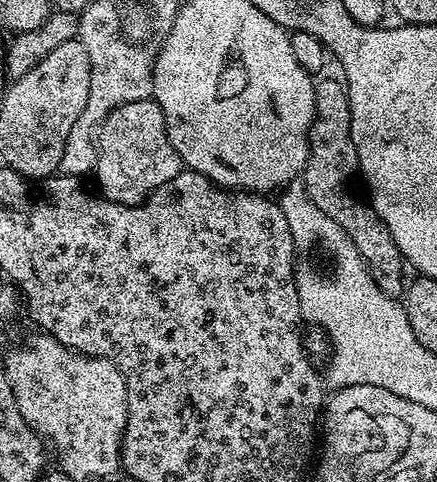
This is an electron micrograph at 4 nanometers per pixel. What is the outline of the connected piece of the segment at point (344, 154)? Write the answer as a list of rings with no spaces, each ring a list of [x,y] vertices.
[[[340,78],[317,79],[315,86],[316,120],[312,123],[312,129],[308,135],[308,165],[302,173],[306,194],[310,202],[314,202],[318,210],[322,210],[322,214],[334,218],[334,222],[338,222],[338,226],[346,230],[358,254],[362,254],[362,262],[366,262],[370,270],[370,278],[378,282],[378,290],[382,290],[382,294],[387,296],[403,297],[406,287],[405,258],[398,250],[390,230],[386,230],[386,222],[378,218],[378,214],[358,187],[358,181],[361,179],[360,163],[358,150],[354,150],[354,138],[350,130],[348,89]]]

